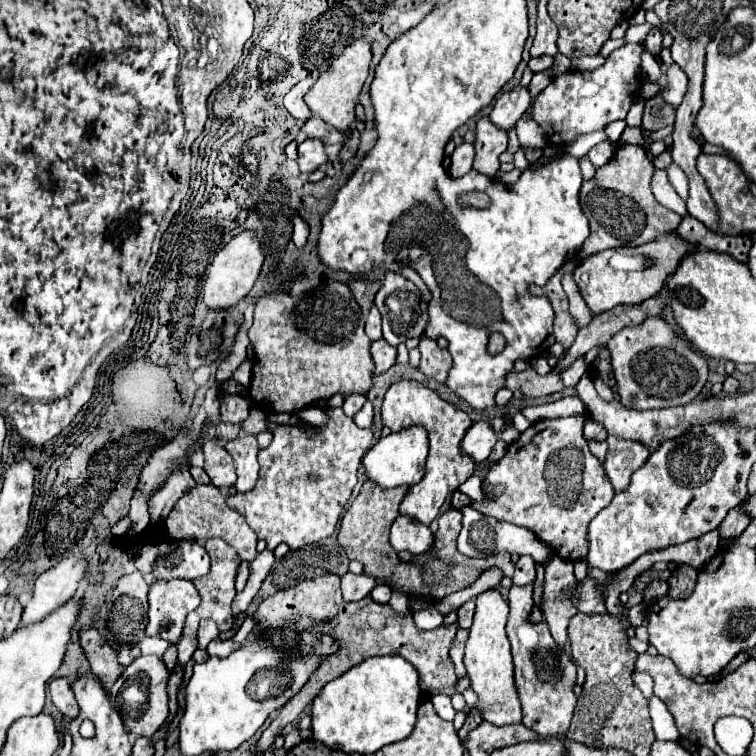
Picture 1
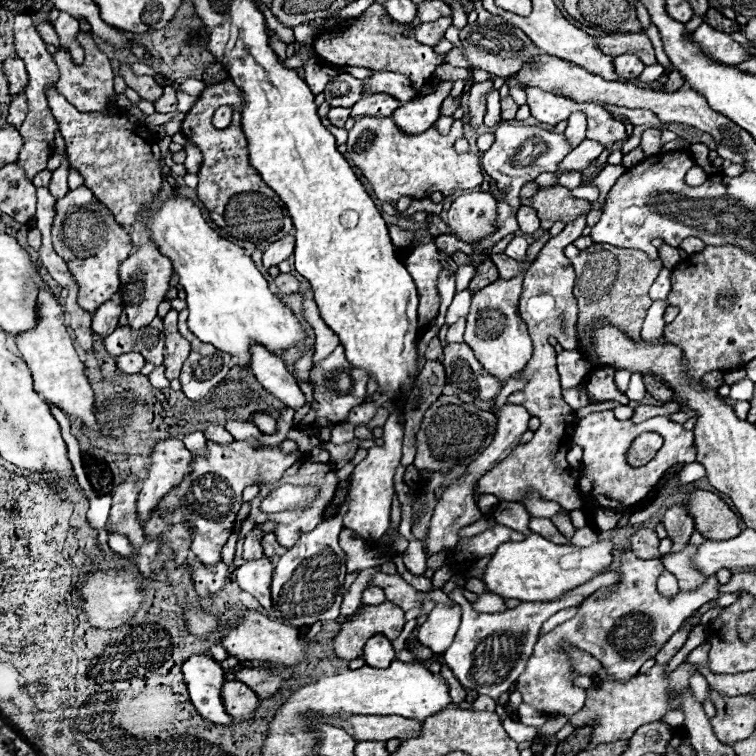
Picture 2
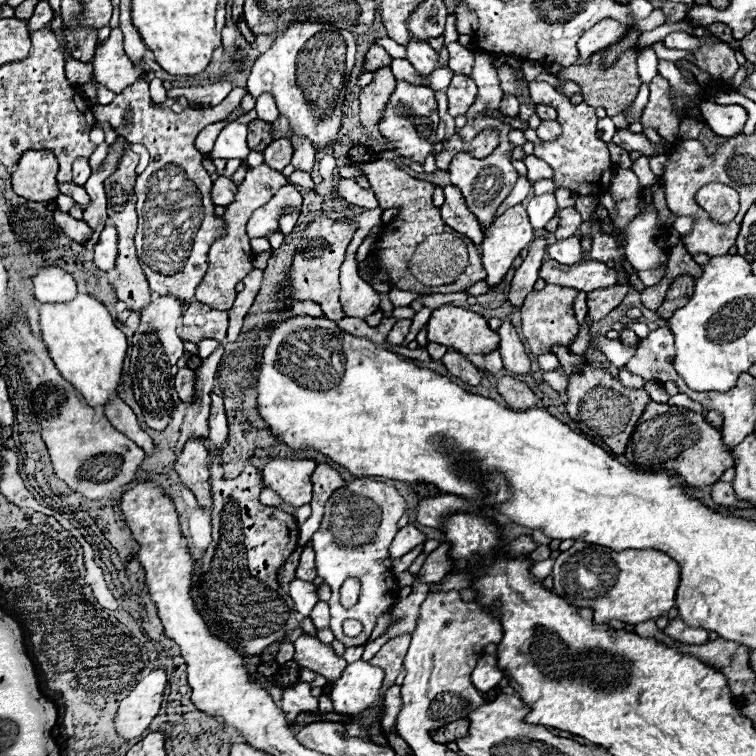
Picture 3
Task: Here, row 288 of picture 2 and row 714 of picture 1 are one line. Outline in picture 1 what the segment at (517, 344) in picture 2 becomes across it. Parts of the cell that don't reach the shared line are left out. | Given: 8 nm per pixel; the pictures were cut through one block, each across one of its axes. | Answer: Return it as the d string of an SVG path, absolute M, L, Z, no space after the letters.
M486 590L476 598L474 624L470 626L470 638L466 640L464 666L470 678L470 686L476 692L478 700L474 704L476 710L482 712L482 720L494 726L520 724L522 706L518 700L518 692L514 686L514 664L510 656L510 642L506 638L506 620L508 620L508 604L498 590Z

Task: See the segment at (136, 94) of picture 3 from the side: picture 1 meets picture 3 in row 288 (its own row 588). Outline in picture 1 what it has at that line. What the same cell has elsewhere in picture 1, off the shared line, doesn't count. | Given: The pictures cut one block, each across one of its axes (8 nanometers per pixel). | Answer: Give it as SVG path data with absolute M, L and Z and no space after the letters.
M190 580L154 582L150 586L150 610L146 636L158 636L168 642L178 642L184 620L200 604L200 594Z

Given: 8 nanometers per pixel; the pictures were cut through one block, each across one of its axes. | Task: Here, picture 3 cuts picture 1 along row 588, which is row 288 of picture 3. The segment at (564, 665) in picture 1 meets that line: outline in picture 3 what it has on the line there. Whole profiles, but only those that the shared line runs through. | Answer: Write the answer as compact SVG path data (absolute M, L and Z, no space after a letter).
M536 238L530 244L530 252L524 258L522 266L516 270L512 282L510 282L510 292L508 292L508 302L514 310L522 308L524 298L532 292L534 282L538 280L538 270L542 264L542 258L546 254L546 240L544 238Z

